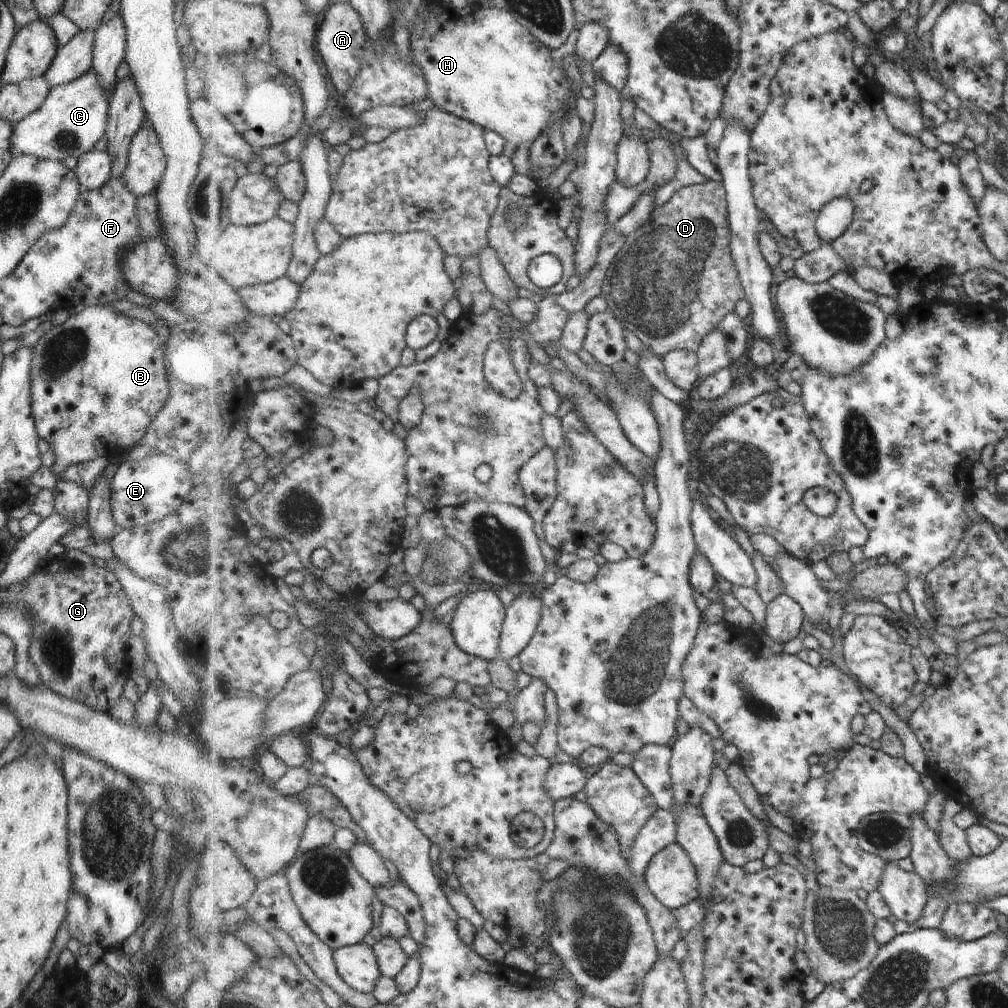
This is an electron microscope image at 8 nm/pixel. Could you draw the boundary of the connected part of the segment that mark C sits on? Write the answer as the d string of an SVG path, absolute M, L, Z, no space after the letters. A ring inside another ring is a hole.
M93 68L85 70L81 76L77 76L66 84L51 87L47 98L37 110L33 110L31 114L27 114L16 124L13 123L11 148L9 148L11 154L13 157L17 154L29 154L35 158L57 161L63 160L65 156L79 157L83 152L93 149L94 144L104 136L105 128L107 128L109 99L110 95L99 84Z

